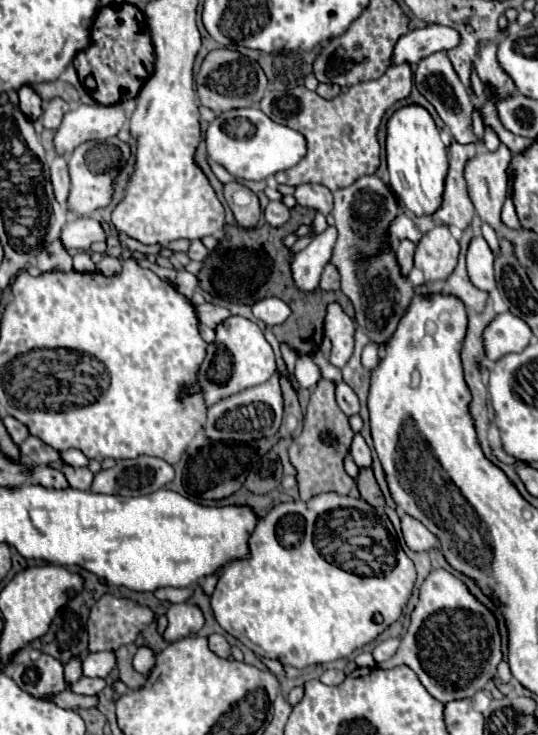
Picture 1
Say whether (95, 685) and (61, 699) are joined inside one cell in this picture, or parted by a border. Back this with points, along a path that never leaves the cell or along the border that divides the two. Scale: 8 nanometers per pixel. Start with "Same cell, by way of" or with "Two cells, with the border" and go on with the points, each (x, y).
Two cells, with the border (69, 688), (70, 691), (72, 691), (72, 693), (76, 693), (76, 695), (97, 696)

